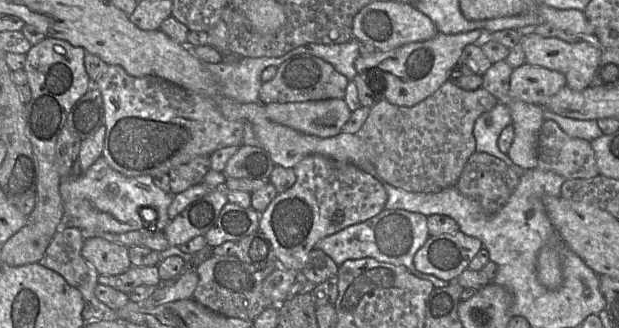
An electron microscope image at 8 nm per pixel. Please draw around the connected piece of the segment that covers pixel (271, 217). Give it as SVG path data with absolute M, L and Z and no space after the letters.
M321 154L307 155L294 170L296 181L293 186L278 193L260 213L259 230L273 246L276 269L302 272L317 241L379 214L385 209L387 192L376 177L354 164Z

